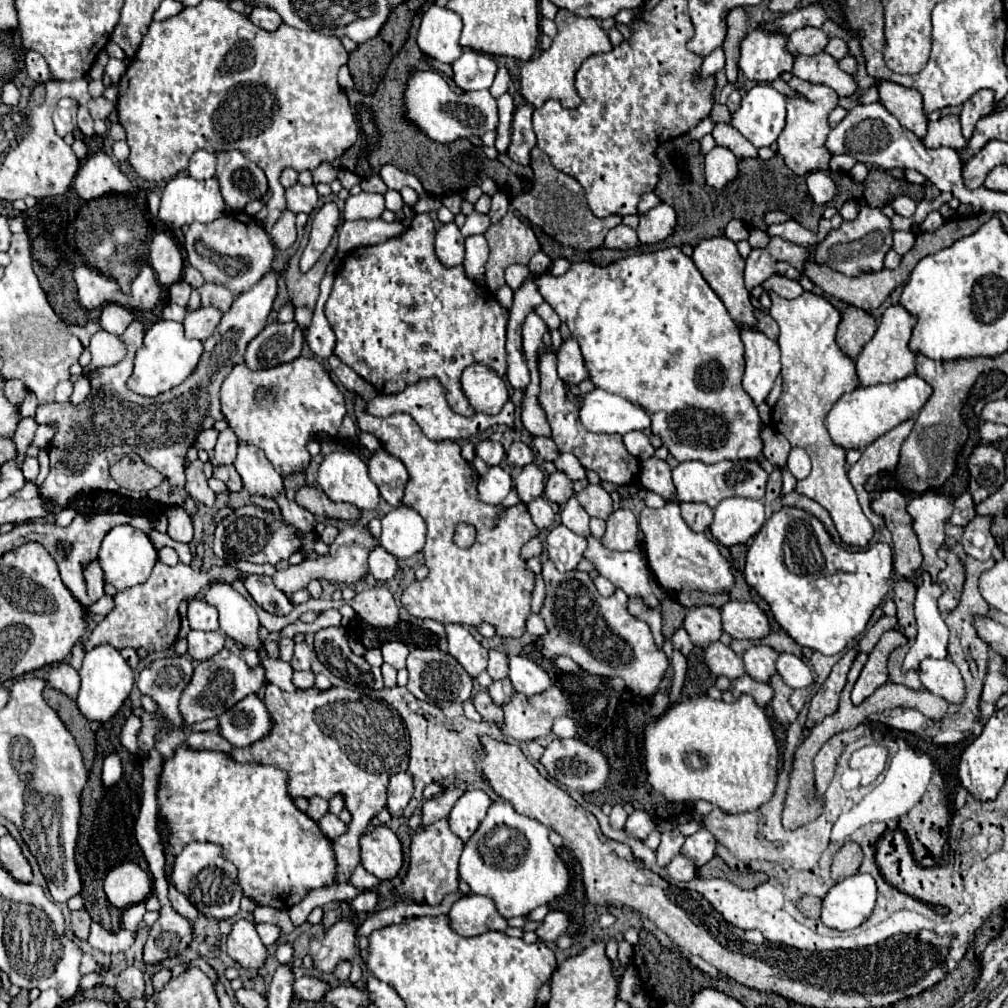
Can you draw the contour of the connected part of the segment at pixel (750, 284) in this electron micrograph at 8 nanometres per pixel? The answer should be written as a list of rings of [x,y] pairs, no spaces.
[[[752,249],[752,253],[746,259],[746,273],[744,273],[746,289],[752,291],[756,285],[762,285],[774,273],[776,271],[770,253],[766,249]]]

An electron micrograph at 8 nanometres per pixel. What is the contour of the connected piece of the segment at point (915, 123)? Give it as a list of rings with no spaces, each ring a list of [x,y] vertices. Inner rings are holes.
[[[882,81],[878,85],[878,91],[880,91],[880,101],[886,105],[890,113],[894,113],[894,117],[898,117],[904,129],[916,133],[918,137],[926,135],[928,119],[922,109],[920,91],[902,87],[892,81]]]

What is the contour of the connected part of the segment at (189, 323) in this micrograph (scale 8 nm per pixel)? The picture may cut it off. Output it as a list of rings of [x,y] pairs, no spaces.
[[[202,307],[196,311],[188,311],[186,319],[184,319],[186,337],[204,341],[206,337],[210,337],[216,331],[220,319],[222,319],[222,313],[214,307]]]

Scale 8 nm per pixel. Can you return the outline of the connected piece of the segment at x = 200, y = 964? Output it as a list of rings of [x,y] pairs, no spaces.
[[[198,957],[191,964],[192,965],[188,965],[186,969],[192,968],[192,967],[200,968],[211,979],[213,984],[216,985],[218,981],[218,976],[215,970],[202,957]]]

